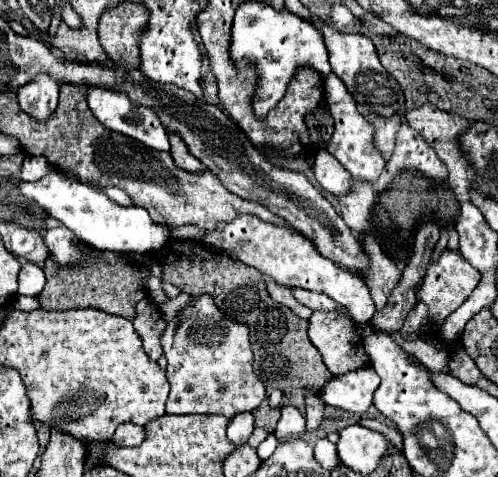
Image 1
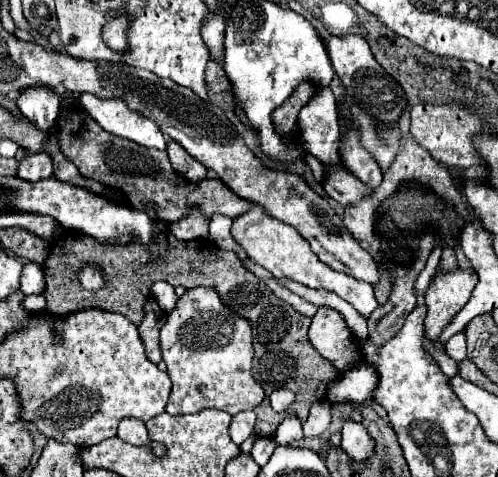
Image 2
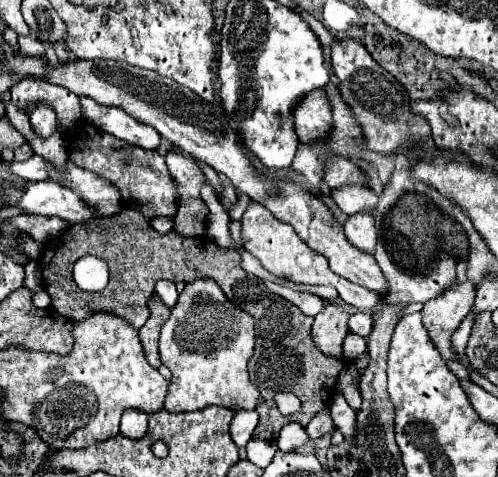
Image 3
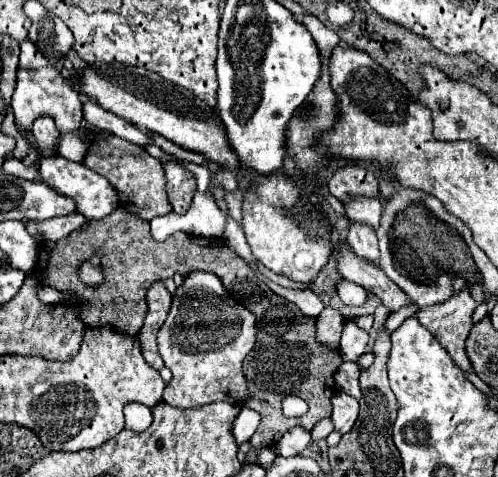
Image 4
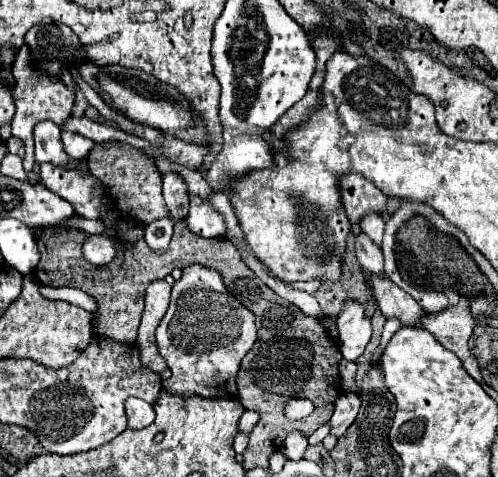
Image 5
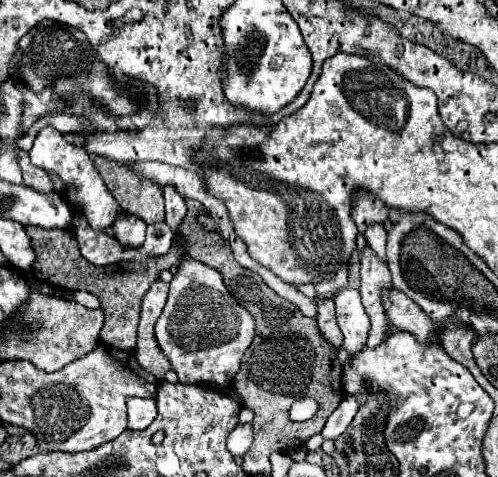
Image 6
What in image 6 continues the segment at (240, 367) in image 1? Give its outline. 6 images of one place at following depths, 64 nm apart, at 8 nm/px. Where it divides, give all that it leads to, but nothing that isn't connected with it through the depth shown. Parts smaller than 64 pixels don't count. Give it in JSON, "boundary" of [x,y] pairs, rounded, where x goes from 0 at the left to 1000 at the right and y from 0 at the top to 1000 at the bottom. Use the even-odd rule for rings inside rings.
{"boundary":[[[386,541],[365,545],[341,591],[333,646],[313,675],[313,713],[341,755],[345,776],[357,784],[357,801],[418,809],[450,826],[466,813],[466,792],[474,788],[510,700],[506,658],[454,608],[442,570]]]}

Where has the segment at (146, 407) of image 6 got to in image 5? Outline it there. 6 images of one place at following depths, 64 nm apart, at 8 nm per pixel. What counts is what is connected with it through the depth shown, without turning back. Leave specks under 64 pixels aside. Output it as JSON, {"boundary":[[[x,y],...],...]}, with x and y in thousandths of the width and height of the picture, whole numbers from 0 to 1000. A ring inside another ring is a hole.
{"boundary":[[[257,834],[253,839],[253,872],[257,872],[257,897],[285,901],[305,889],[309,855],[305,855],[305,847],[297,847],[289,839]]]}

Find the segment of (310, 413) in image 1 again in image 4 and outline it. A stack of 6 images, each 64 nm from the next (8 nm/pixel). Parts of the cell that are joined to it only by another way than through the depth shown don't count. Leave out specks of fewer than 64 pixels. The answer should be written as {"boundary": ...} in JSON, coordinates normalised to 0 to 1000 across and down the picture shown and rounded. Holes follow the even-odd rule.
{"boundary":[[[647,876],[647,881],[639,881],[639,885],[631,889],[631,897],[622,901],[622,910],[627,910],[627,922],[631,922],[631,927],[639,927],[639,922],[655,918],[667,901],[671,901],[667,881],[663,881],[663,876]]]}

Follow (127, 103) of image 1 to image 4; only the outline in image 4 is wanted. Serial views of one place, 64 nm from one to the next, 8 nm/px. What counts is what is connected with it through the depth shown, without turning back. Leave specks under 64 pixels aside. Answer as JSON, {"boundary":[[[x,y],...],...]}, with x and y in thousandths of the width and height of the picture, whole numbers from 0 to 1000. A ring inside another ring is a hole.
{"boundary":[[[189,210],[169,214],[169,252],[173,252],[177,260],[185,260],[189,268],[197,268],[197,273],[217,273],[217,277],[225,277],[229,285],[241,285],[241,289],[249,289],[249,294],[257,294],[257,298],[265,298],[265,302],[285,306],[285,310],[309,302],[297,277],[281,273],[281,268],[269,264],[261,252],[249,252],[249,247],[233,243],[229,235],[209,231],[209,226],[197,222]]]}

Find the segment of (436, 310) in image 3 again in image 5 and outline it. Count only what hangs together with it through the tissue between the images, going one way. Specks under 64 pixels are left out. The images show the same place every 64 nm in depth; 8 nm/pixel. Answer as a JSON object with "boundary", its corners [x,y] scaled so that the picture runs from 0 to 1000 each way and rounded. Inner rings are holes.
{"boundary":[[[924,621],[924,633],[916,642],[900,642],[876,658],[851,658],[843,679],[859,696],[867,696],[896,734],[912,738],[924,751],[932,776],[948,792],[956,792],[960,801],[968,797],[960,759],[952,755],[952,746],[940,734],[940,713],[944,713],[944,700],[956,675],[944,654],[944,633],[936,621]]]}

